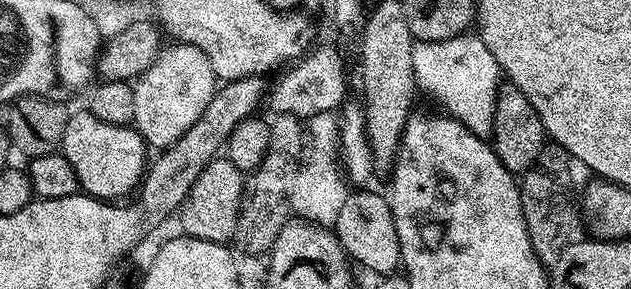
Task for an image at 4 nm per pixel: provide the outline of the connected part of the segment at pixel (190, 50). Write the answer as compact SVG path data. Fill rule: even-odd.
M174 44L171 50L159 53L147 70L133 83L136 112L132 123L147 147L161 152L173 145L198 120L216 93L216 75L208 56L200 48Z

